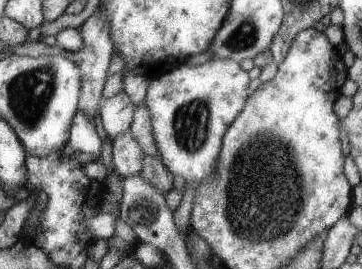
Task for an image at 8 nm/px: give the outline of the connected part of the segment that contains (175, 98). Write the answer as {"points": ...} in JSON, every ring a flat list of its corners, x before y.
{"points":[[216,57,196,67,182,63,151,79,145,99,151,118,153,137,161,161,174,176,182,176,185,181,192,182,196,188,215,171,224,133,236,120,251,95,248,92,250,81,248,72,245,72,236,61]]}

